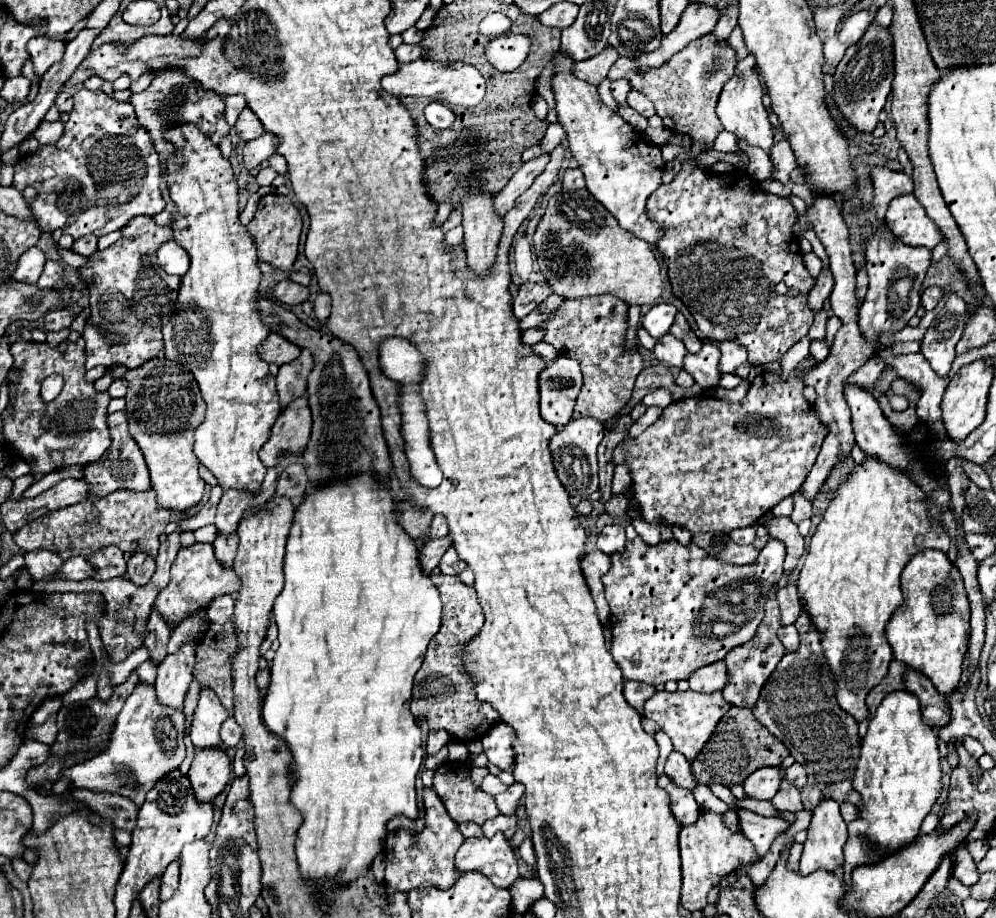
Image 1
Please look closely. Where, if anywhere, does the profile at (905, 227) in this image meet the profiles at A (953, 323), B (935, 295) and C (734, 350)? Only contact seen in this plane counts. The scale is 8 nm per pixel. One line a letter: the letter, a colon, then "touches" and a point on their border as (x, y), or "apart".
A: apart
B: apart
C: apart

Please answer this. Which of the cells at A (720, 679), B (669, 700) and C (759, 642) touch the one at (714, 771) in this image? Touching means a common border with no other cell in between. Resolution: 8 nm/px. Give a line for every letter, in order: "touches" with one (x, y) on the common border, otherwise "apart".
A: apart
B: touches (712, 734)
C: touches (741, 706)

